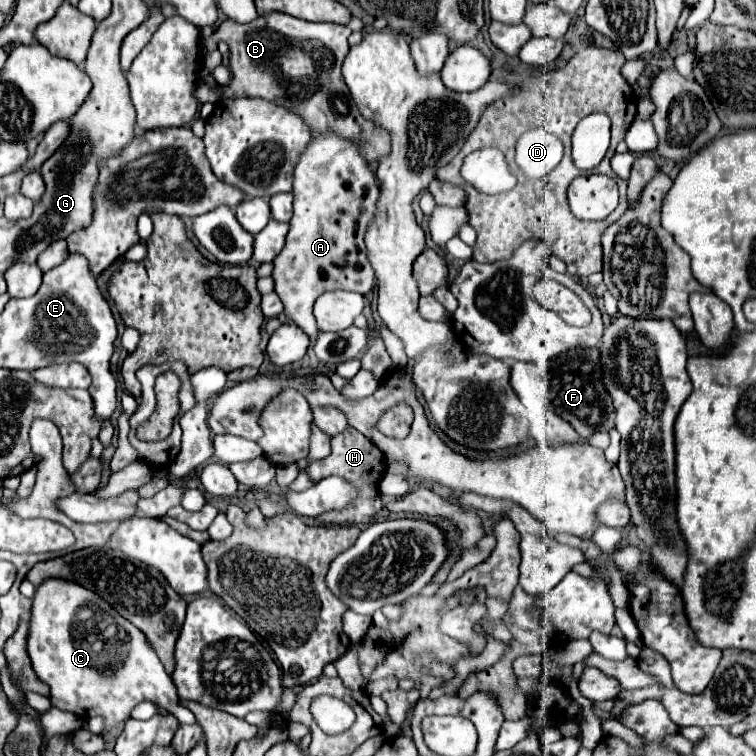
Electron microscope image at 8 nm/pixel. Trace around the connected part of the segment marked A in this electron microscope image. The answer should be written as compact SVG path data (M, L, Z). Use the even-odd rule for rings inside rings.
M333 132L313 138L307 144L307 150L301 154L299 164L295 166L293 180L293 218L291 228L285 240L283 250L273 260L273 282L275 292L285 306L285 314L297 324L311 342L317 340L317 324L313 316L313 302L327 290L351 290L359 294L367 294L375 286L375 272L367 260L367 248L363 236L367 232L369 220L375 214L375 202L379 198L379 186L373 170L367 166L365 158L359 154L357 146L337 138Z

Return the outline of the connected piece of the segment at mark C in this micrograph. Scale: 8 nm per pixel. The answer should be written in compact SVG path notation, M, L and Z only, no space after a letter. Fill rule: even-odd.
M49 578L47 582L41 582L37 586L31 606L27 654L31 658L37 678L51 688L51 702L55 708L85 718L103 716L107 730L111 730L119 722L125 722L131 710L143 700L157 702L167 712L175 714L181 724L197 722L195 714L189 708L179 706L177 688L171 676L165 672L155 650L147 648L145 634L137 630L131 622L127 622L117 610L113 610L109 602L103 602L103 598L79 586L77 582L63 582L63 578Z

